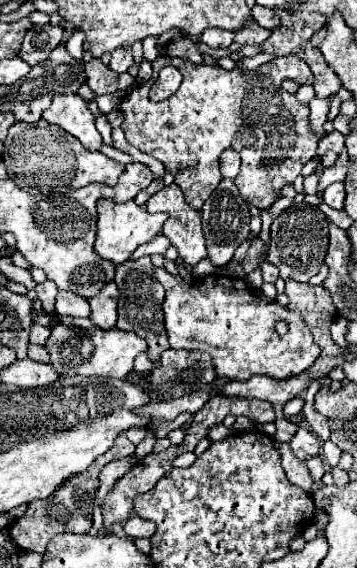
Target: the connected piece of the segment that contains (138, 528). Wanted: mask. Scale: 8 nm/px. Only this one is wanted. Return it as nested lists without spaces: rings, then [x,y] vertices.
[[[132,516],[126,524],[124,524],[124,532],[130,536],[130,538],[150,538],[154,532],[156,532],[156,524],[154,522],[148,522],[148,520],[142,520],[138,516]]]

